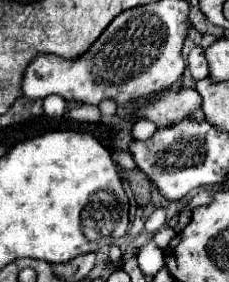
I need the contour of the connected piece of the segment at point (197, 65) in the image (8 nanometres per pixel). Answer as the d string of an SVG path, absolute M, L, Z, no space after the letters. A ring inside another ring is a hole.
M193 47L189 57L187 57L187 67L193 75L193 79L205 79L209 77L209 65L205 59L205 49L203 47Z

